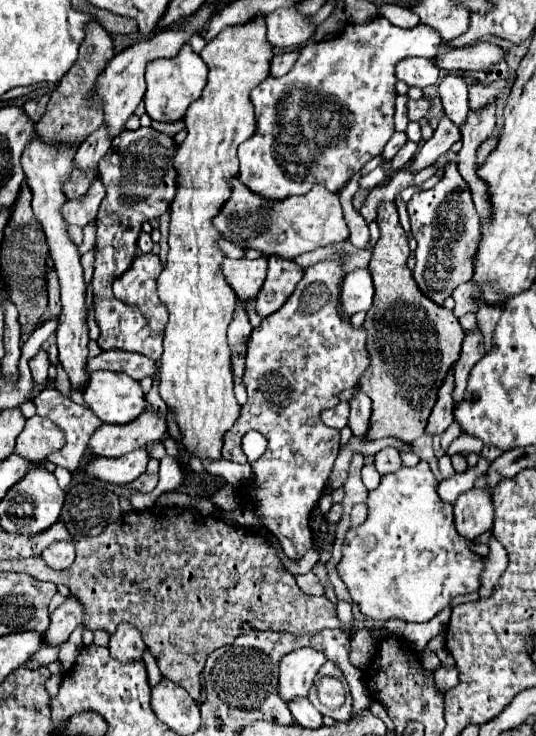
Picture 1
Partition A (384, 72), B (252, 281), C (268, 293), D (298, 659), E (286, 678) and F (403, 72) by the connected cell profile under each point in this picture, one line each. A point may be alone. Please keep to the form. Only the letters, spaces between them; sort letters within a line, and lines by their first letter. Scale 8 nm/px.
A
B
C
D E
F

